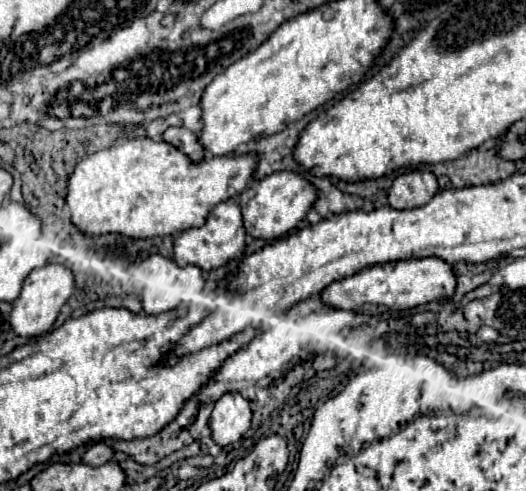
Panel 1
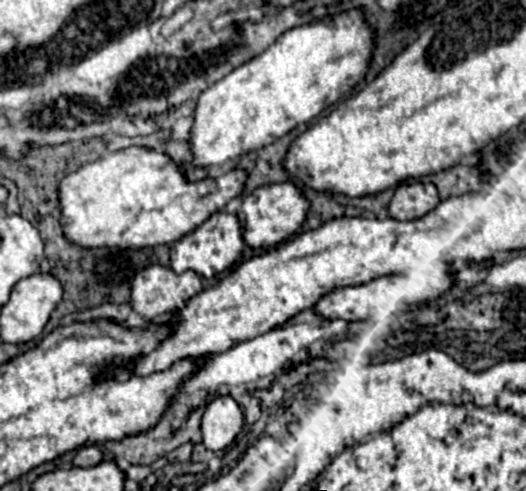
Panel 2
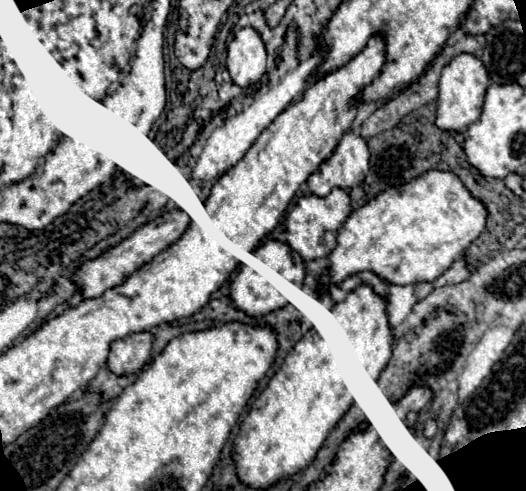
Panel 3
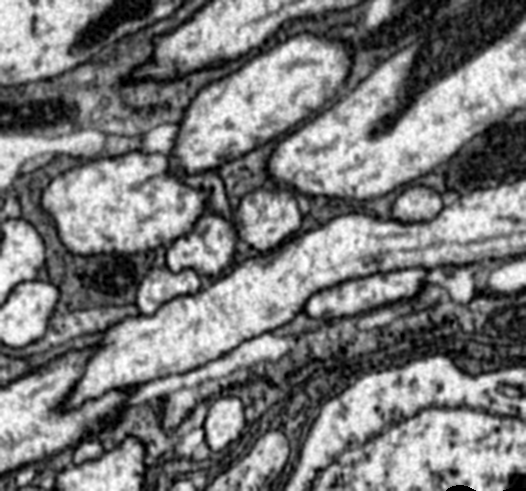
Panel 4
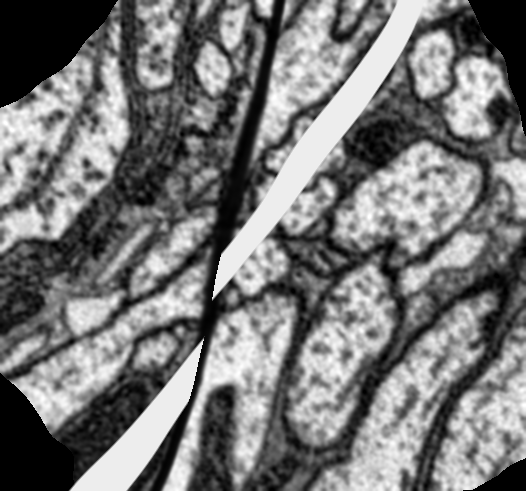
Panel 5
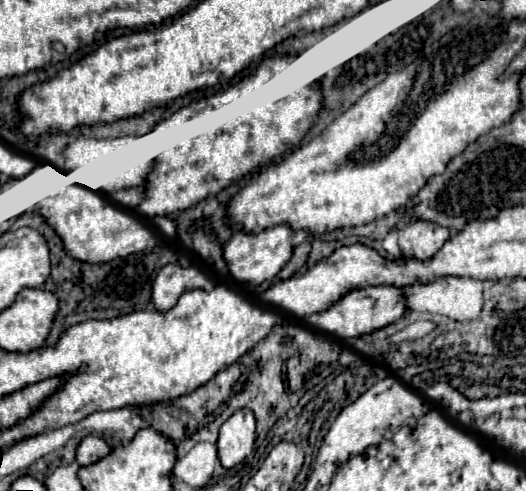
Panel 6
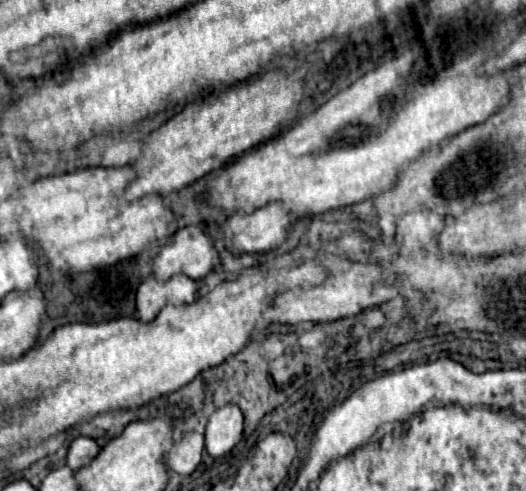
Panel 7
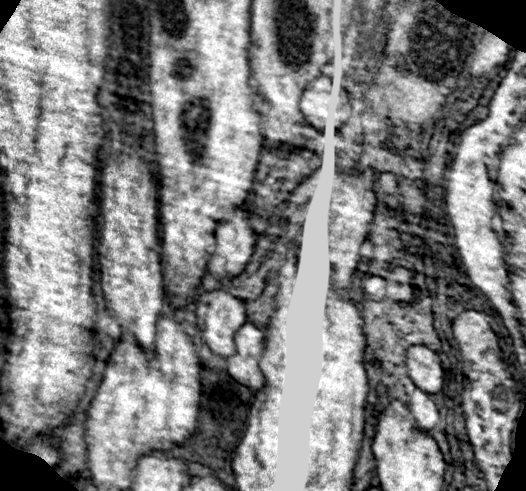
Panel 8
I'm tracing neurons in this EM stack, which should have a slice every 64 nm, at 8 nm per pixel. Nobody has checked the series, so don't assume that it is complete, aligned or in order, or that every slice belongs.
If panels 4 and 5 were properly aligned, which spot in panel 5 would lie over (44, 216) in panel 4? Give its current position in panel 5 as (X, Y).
(466, 162)

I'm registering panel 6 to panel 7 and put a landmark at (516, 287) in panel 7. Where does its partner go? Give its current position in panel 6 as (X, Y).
(524, 308)

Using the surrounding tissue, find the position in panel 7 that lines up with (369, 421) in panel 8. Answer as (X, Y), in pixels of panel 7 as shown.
(151, 407)

